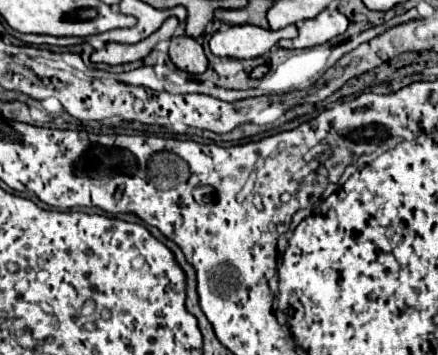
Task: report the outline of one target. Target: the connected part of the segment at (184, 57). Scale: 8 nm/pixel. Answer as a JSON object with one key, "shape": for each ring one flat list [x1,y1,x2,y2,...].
{"shape":[[187,35,171,39,169,57,177,69,187,73,203,73,207,69,207,57,203,53,203,47]]}

